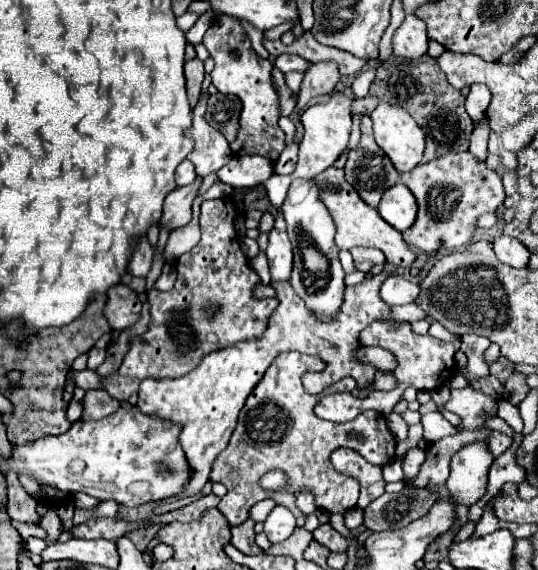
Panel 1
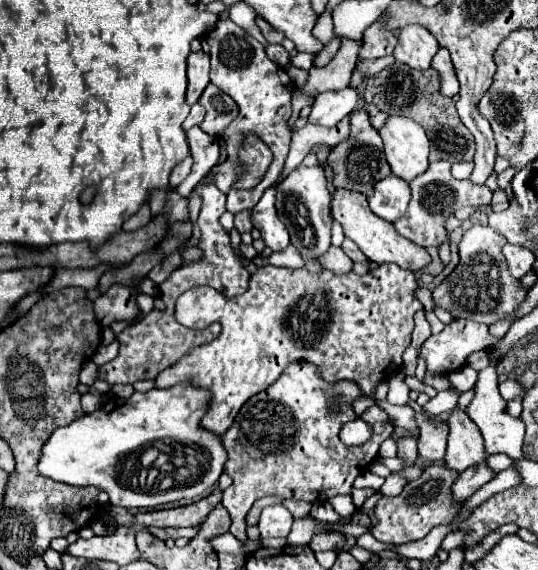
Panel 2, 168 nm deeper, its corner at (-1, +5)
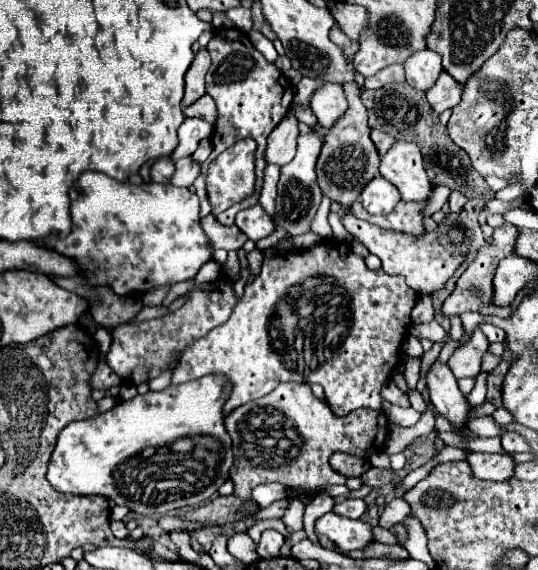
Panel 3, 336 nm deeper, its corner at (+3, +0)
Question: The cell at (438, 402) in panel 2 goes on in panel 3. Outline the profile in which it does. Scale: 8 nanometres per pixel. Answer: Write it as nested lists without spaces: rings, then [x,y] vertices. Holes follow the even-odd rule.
[[[391,404],[387,418],[389,418],[389,422],[393,422],[397,426],[415,426],[417,420],[421,418],[421,414],[415,412],[413,408],[401,408],[397,404]]]

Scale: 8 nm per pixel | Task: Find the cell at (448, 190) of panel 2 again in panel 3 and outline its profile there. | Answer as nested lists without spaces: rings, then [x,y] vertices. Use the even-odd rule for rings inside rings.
[[[401,200],[391,214],[385,216],[371,216],[369,212],[365,212],[365,208],[361,206],[361,202],[355,202],[349,210],[353,212],[353,216],[367,220],[371,224],[383,226],[383,228],[391,228],[391,230],[399,230],[399,232],[411,232],[411,234],[423,234],[423,214],[421,210],[427,206],[427,202],[405,202]]]

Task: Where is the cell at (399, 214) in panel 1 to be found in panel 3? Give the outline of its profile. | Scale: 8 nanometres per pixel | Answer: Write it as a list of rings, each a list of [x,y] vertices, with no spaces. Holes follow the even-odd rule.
[[[383,176],[373,178],[361,192],[361,204],[365,206],[365,210],[369,214],[389,214],[397,202],[401,200],[397,188],[393,184],[389,184],[389,180],[385,180]]]

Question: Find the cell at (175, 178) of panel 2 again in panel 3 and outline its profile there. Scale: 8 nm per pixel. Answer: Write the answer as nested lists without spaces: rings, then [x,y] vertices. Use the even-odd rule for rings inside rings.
[[[161,158],[151,166],[151,180],[159,184],[169,184],[175,172],[175,162],[171,158]]]

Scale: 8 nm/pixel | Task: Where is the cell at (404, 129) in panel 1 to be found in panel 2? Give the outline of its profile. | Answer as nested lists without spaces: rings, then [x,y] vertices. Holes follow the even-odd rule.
[[[389,115],[379,133],[383,137],[383,151],[393,175],[411,181],[427,169],[429,139],[417,121]]]

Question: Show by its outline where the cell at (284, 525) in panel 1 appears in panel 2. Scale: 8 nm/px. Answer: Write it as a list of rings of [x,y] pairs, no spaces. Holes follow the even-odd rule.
[[[283,505],[265,507],[259,519],[261,537],[287,537],[293,527],[293,515]]]

